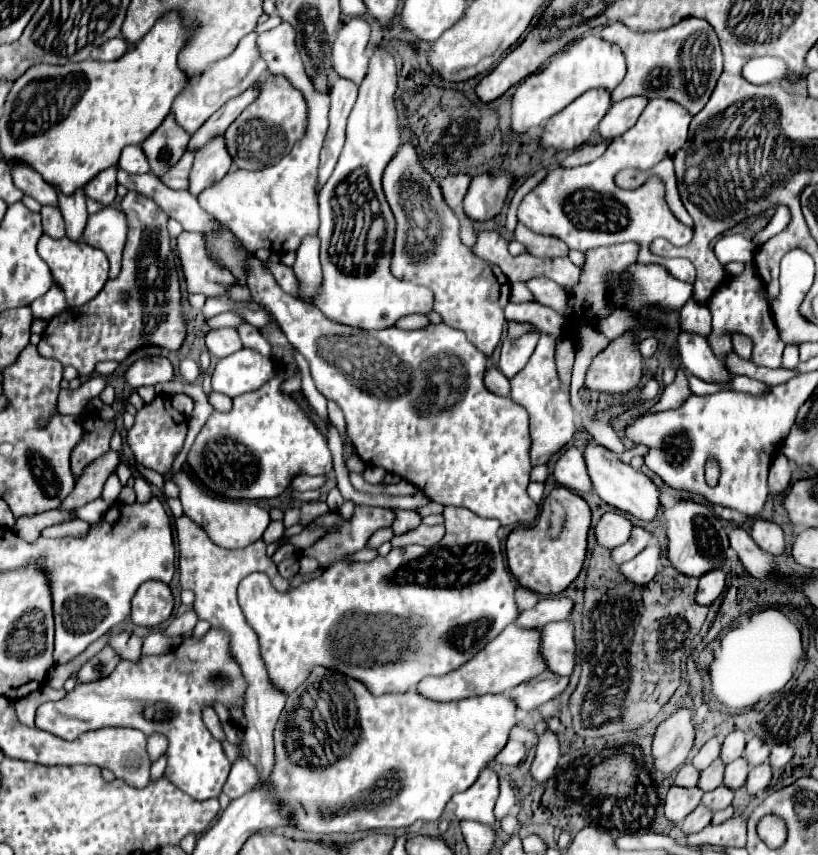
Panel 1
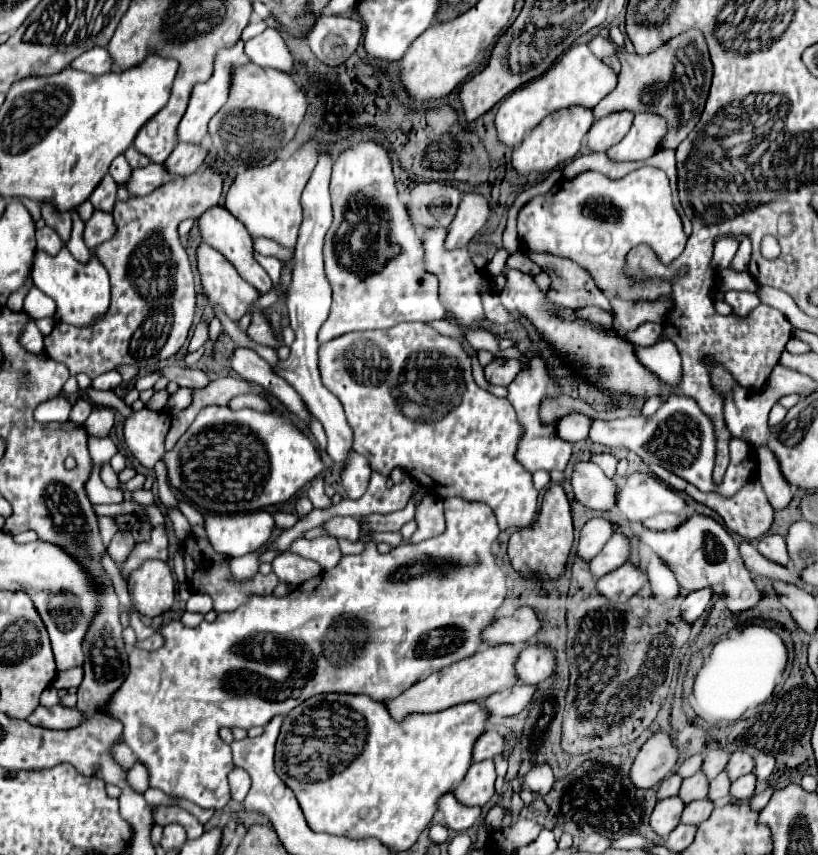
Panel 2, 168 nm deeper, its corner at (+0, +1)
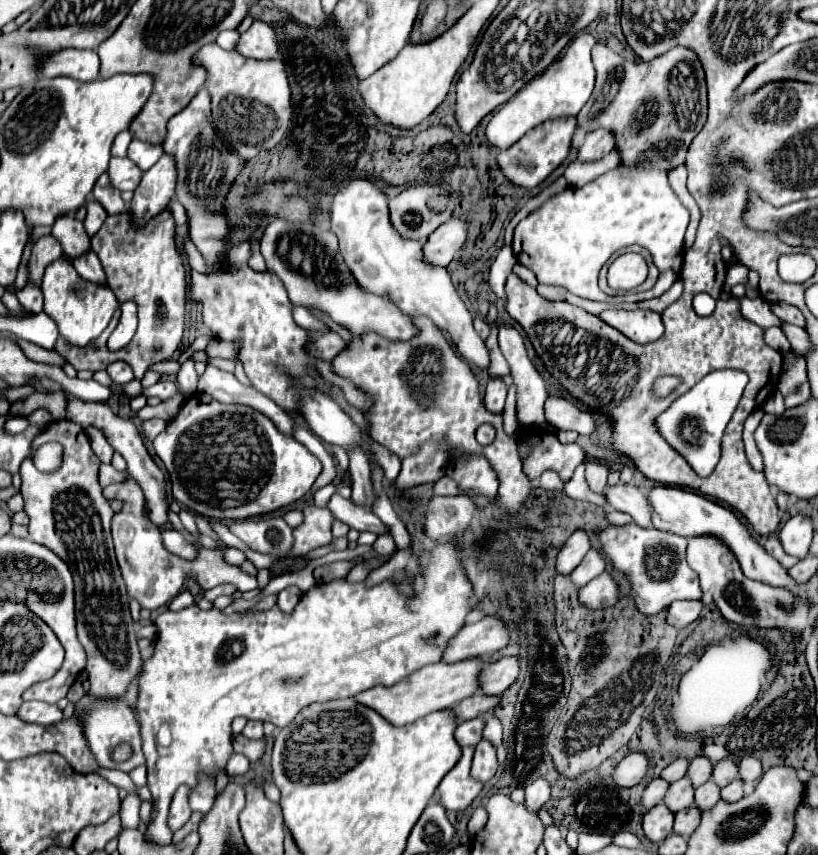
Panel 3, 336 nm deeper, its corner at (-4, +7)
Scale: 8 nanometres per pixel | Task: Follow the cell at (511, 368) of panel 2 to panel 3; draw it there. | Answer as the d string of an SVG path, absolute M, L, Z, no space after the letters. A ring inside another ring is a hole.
M491 375L485 391L485 407L489 407L493 413L499 413L505 405L505 397L507 397L507 385L503 383L501 377Z

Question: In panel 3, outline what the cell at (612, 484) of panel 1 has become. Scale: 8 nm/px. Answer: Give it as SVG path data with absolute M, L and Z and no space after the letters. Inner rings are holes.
M655 485L645 493L649 507L651 507L651 523L653 527L667 531L667 533L675 533L675 535L683 535L683 537L695 537L695 535L717 535L721 537L731 551L737 555L743 573L749 579L757 579L763 581L767 585L773 587L789 587L793 581L793 577L789 577L787 569L777 563L773 557L769 557L769 553L765 553L765 549L761 549L761 545L757 545L757 541L749 535L747 527L725 507L721 507L719 503L701 497L693 491L685 491L681 487L667 487L667 485Z

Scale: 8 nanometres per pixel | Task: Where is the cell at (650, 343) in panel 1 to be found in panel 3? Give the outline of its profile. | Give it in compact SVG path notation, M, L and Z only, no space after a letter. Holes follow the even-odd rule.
M635 309L635 311L603 311L599 315L605 323L619 329L635 343L651 343L663 335L663 321L661 315L655 311Z

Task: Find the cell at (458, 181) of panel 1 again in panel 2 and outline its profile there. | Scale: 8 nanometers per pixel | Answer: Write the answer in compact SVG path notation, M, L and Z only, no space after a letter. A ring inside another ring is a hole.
M419 183L409 193L407 211L415 229L449 227L457 213L461 193L445 183Z

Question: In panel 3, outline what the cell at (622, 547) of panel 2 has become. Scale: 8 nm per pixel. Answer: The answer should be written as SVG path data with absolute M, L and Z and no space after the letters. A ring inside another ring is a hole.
M591 549L585 559L579 563L577 569L573 569L571 577L573 577L573 583L577 583L577 587L583 587L585 583L589 583L591 579L595 579L597 575L601 575L607 567L607 561L605 557L601 555L601 551L597 549Z

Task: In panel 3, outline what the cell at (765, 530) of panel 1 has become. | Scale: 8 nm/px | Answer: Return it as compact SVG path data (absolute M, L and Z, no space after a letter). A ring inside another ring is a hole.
M773 535L773 537L769 537L767 541L765 541L765 551L769 553L769 555L773 555L781 565L785 565L787 569L789 567L793 567L799 559L797 557L791 557L791 555L787 555L785 553L785 549L783 549L783 545L781 545L781 541L779 541L779 537L777 535Z

